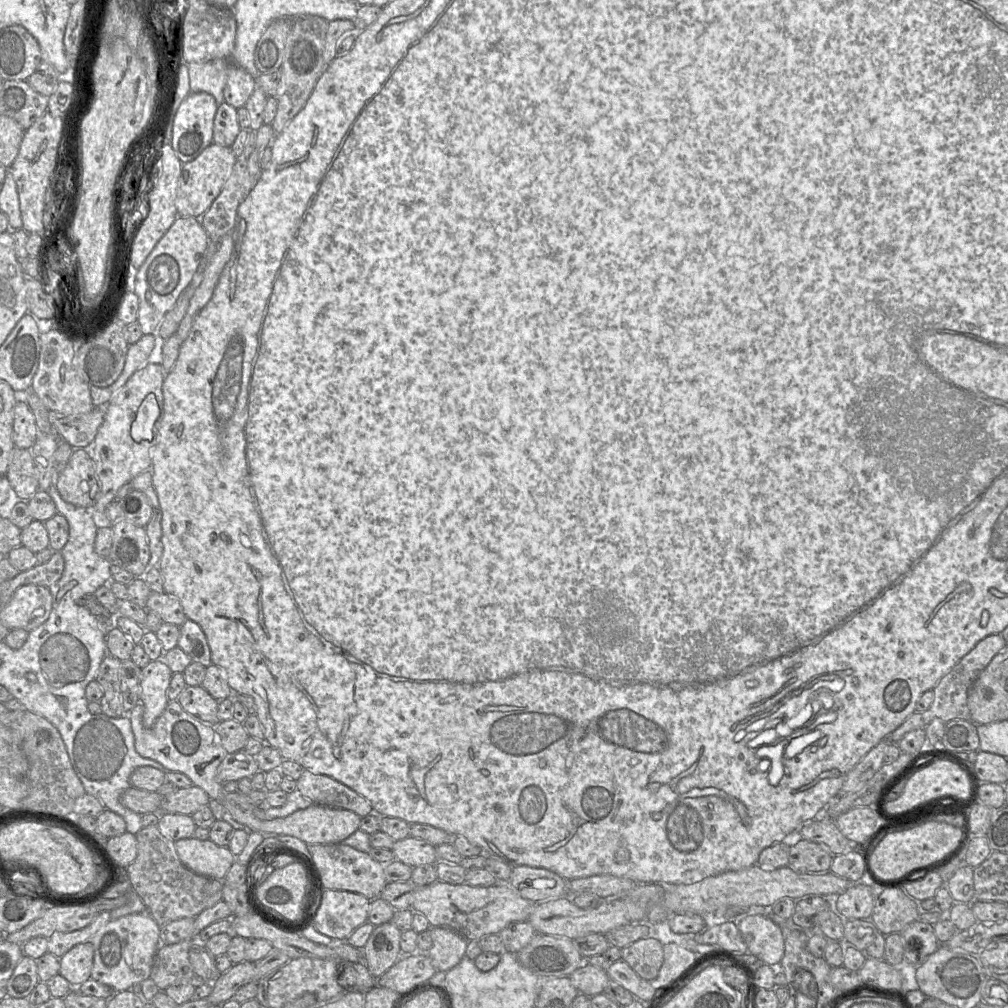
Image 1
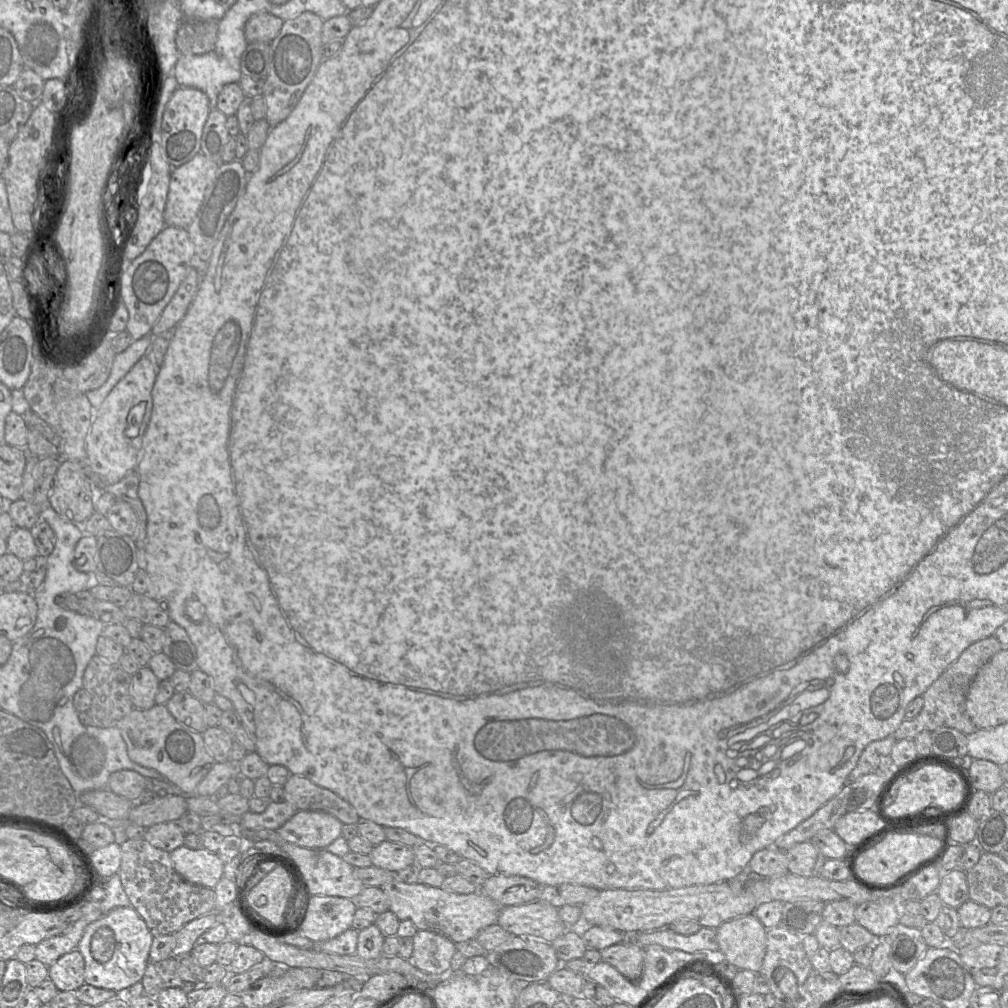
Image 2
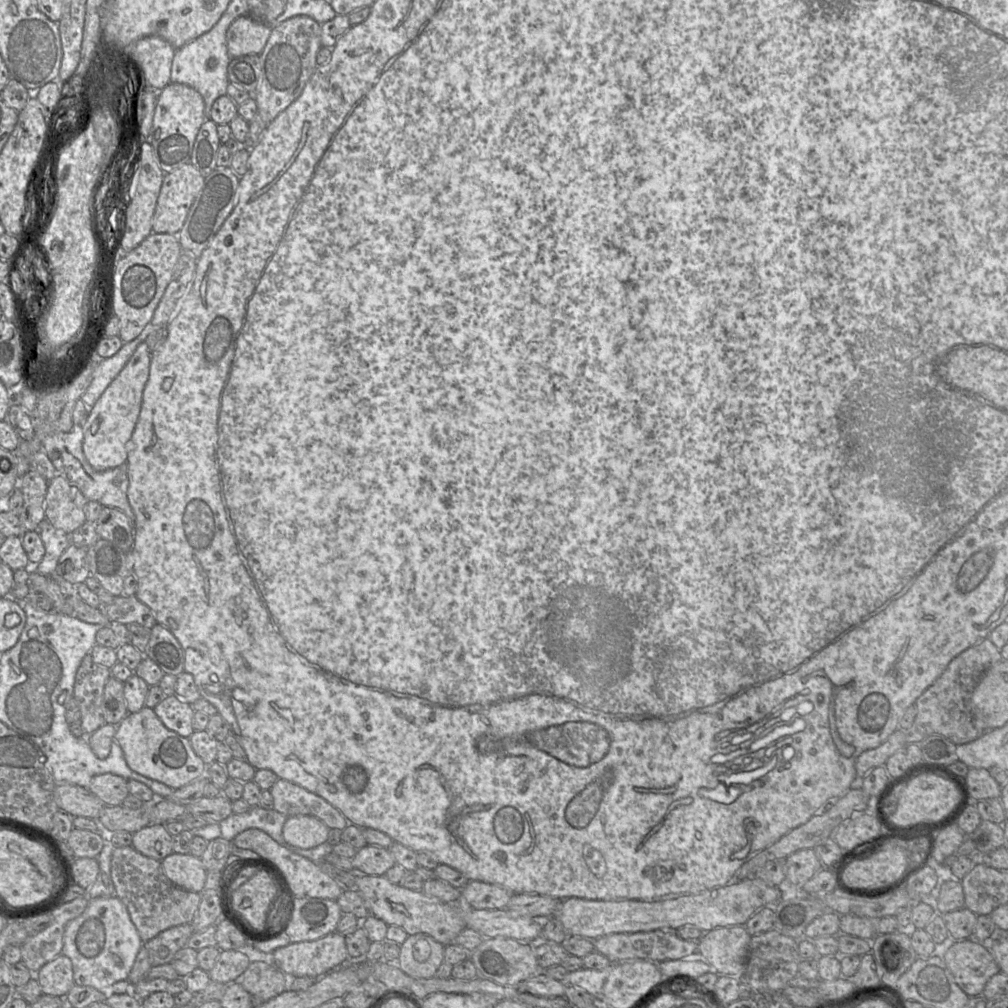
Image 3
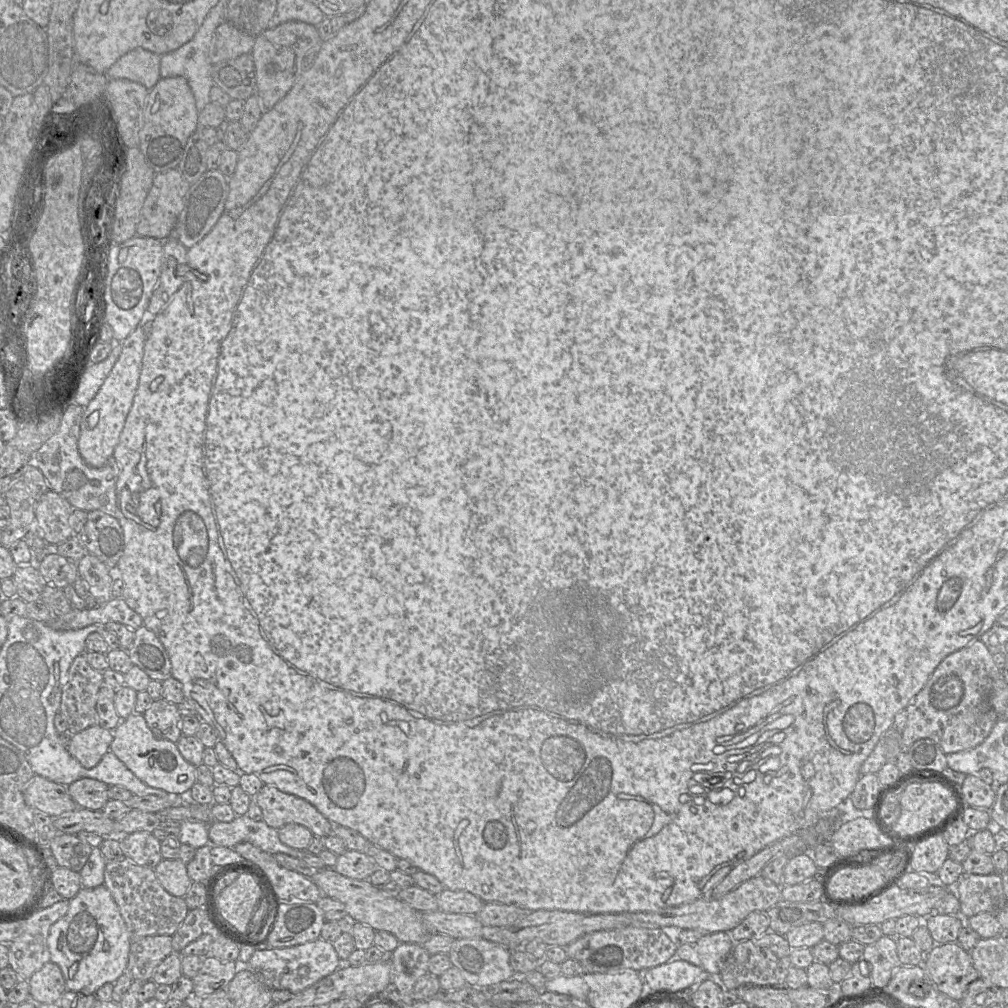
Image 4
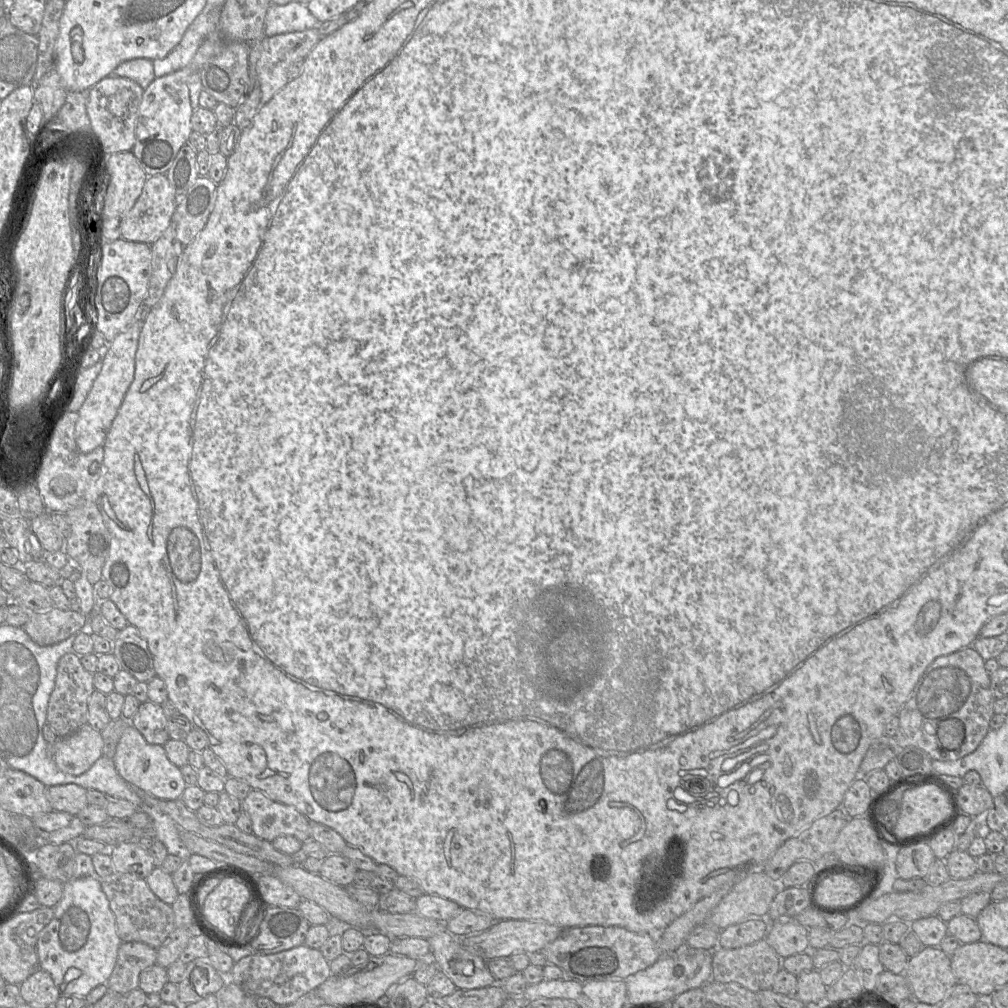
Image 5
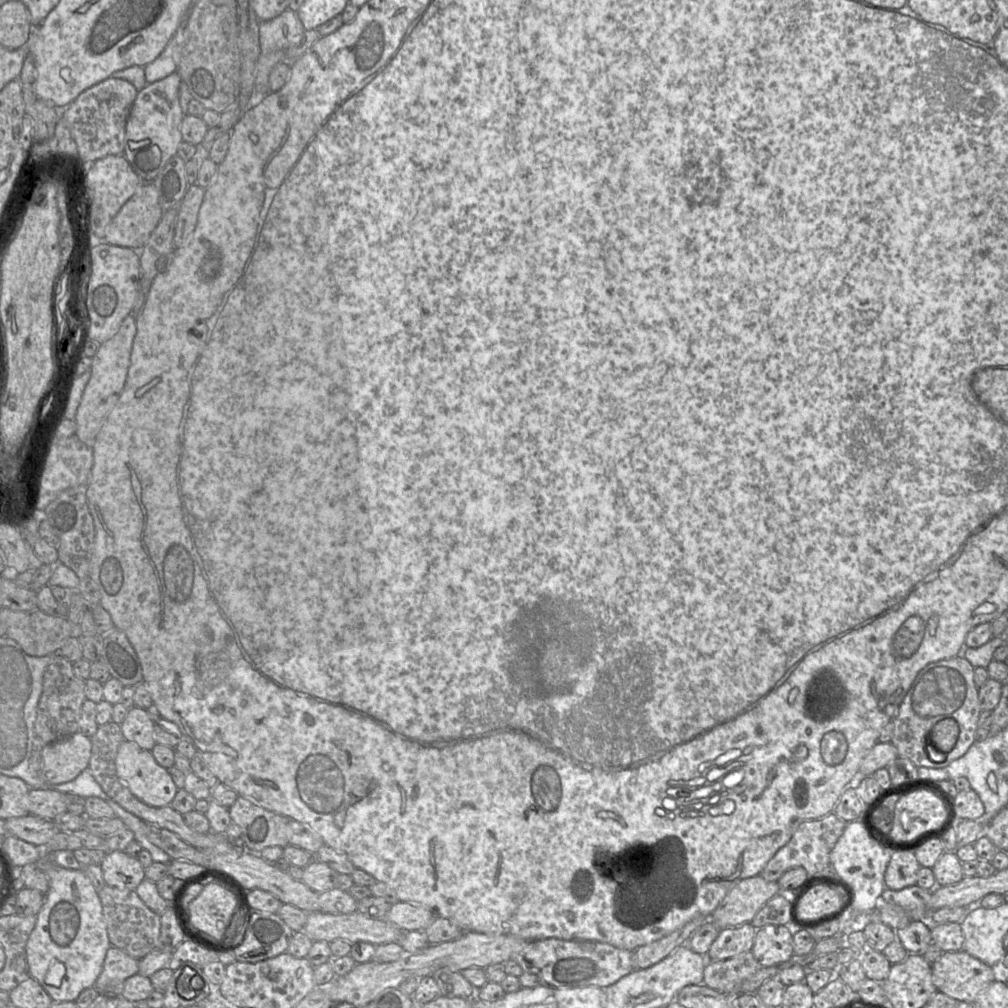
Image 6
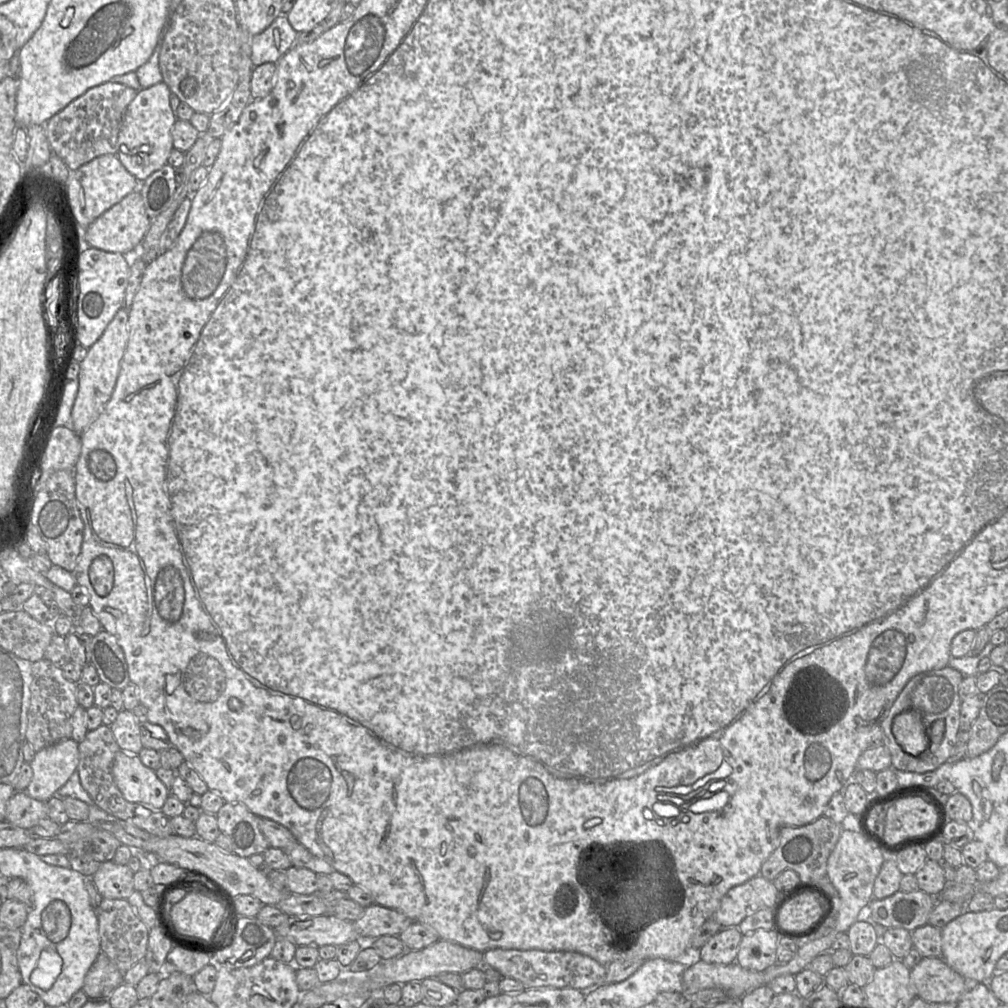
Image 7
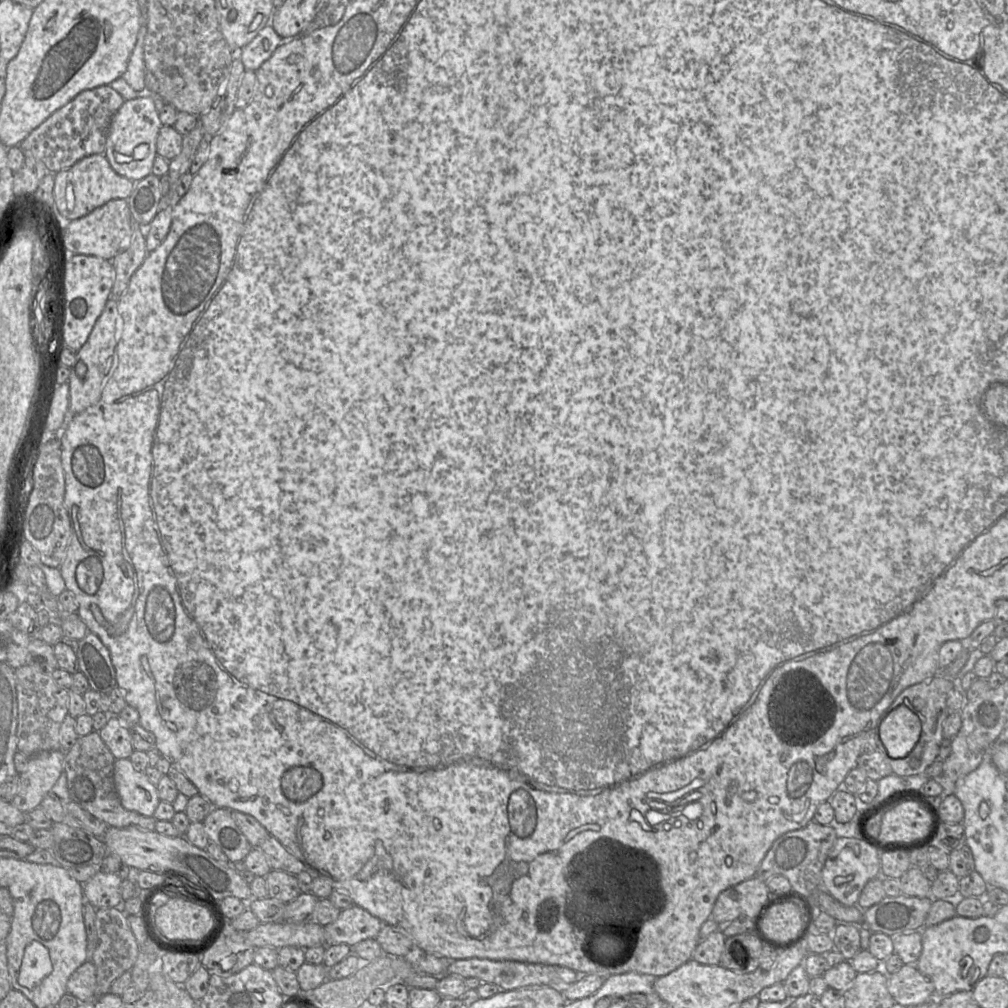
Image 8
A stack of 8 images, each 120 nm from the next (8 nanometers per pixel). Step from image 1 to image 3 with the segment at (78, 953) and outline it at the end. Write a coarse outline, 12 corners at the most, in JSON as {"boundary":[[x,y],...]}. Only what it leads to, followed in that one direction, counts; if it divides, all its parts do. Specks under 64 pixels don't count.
{"boundary":[[61,954],[35,973],[43,995],[63,997],[75,985]]}

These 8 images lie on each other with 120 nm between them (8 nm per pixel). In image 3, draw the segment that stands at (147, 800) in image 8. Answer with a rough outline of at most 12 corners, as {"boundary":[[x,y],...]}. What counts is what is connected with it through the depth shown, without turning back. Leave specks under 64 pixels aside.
{"boundary":[[152,708],[114,739],[133,771],[174,790],[207,765]]}

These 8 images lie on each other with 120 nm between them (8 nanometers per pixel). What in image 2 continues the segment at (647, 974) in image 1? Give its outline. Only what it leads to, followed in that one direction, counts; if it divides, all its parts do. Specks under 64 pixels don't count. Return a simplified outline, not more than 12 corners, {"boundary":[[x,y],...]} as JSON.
{"boundary":[[622,942],[600,951],[601,961],[630,980],[643,972],[645,948]]}

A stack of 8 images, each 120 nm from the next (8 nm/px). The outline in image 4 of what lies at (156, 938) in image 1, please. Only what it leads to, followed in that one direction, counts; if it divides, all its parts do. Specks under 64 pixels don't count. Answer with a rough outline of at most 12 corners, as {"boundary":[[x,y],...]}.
{"boundary":[[105,885],[82,888],[52,925],[67,990],[125,973],[132,936]]}

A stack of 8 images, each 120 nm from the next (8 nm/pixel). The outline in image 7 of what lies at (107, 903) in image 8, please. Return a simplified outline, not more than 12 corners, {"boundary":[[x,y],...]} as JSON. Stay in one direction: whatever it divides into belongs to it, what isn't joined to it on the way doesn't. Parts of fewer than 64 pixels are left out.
{"boundary":[[101,863],[90,878],[102,898],[134,892],[128,863]]}

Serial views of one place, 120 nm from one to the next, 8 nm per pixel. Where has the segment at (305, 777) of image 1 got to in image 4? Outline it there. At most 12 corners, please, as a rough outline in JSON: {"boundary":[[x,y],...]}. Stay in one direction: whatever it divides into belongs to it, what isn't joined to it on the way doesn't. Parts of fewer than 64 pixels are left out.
{"boundary":[[272,785],[252,798],[275,829],[296,823],[314,837],[334,826],[307,800]]}

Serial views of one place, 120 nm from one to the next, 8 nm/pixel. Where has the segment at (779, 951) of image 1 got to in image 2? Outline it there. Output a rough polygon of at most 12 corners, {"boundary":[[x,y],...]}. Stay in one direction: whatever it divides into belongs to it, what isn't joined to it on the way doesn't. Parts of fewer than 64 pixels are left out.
{"boundary":[[754,914],[716,929],[718,950],[737,969],[759,972],[766,931]]}

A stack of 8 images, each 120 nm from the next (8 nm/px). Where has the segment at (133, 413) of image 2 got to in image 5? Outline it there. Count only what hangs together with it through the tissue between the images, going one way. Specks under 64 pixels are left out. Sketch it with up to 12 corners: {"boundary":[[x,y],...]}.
{"boundary":[[136,320],[103,350],[81,406],[81,453],[103,446],[134,379]]}

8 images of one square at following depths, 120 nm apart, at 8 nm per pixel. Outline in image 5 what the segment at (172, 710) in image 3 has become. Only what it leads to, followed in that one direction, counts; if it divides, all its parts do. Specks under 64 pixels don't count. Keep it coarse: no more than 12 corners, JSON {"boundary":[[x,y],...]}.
{"boundary":[[140,704],[129,723],[150,744],[169,740],[161,705]]}

